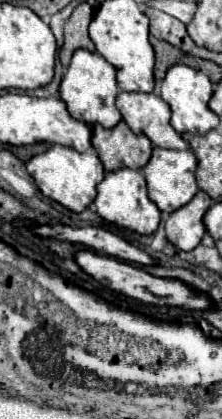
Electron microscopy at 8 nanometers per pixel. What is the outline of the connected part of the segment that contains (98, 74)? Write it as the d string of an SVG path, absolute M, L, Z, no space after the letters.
M77 49L73 53L71 65L59 87L59 97L65 101L71 117L77 121L83 121L87 125L99 123L107 129L115 127L121 121L121 113L115 107L117 93L119 93L119 87L115 81L115 67L111 63L107 63L99 53L91 53L87 49Z

